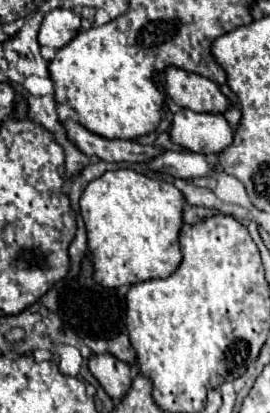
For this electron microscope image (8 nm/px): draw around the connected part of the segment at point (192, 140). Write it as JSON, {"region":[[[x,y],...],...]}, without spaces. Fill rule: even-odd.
{"region":[[[181,109],[173,115],[171,141],[205,155],[217,155],[233,143],[233,129],[223,115]]]}

